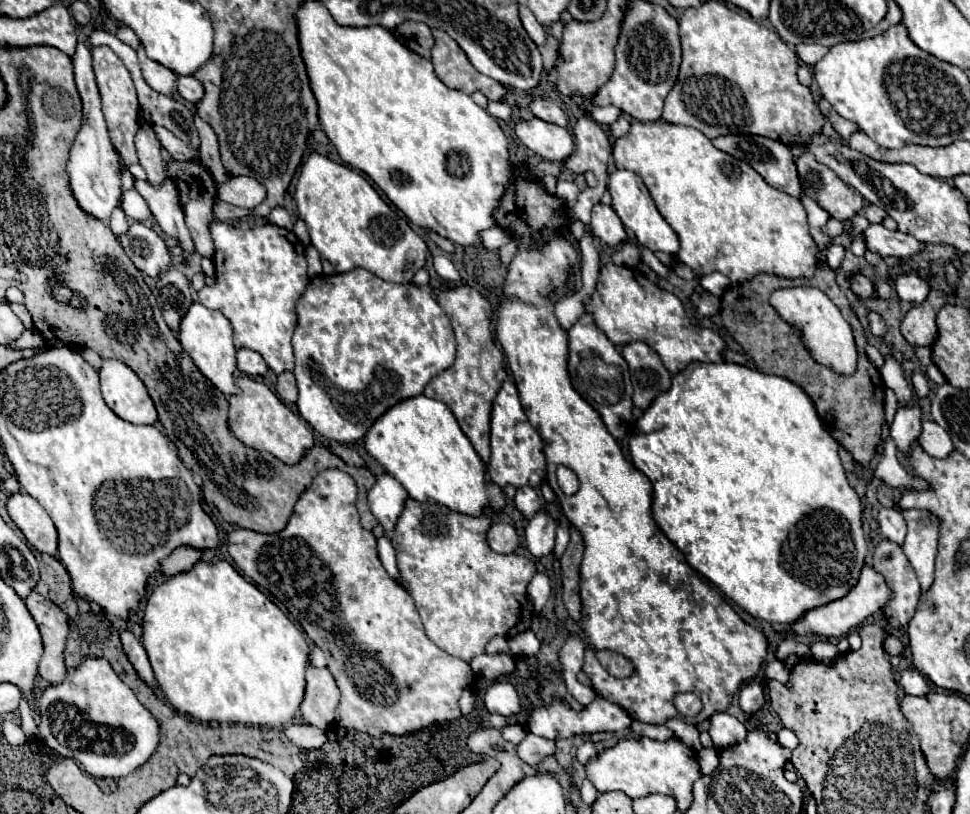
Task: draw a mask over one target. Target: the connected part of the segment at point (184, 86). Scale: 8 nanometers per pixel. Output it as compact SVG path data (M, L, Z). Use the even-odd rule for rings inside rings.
M177 75L175 83L177 83L179 95L181 95L183 99L187 99L187 101L197 103L197 101L203 97L203 85L201 85L197 79L187 77L187 75Z

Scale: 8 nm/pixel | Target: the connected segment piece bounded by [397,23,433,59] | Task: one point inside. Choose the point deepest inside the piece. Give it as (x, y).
(420, 32)

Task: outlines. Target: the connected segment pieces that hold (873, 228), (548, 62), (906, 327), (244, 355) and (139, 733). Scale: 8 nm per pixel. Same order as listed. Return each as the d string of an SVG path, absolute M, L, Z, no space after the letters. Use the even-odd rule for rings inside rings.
M869 225L865 229L865 245L883 257L915 257L927 249L927 243L917 241L913 235L889 231L883 225Z
M549 37L549 39L547 39L547 45L539 47L539 51L541 51L541 55L543 55L543 67L545 67L547 71L551 71L551 69L555 67L555 63L557 63L557 57L559 57L559 39Z
M931 291L929 299L911 307L901 323L901 333L909 345L931 345L937 335L935 317L939 309L945 305L945 295L939 291Z
M237 349L237 369L249 377L263 377L269 371L263 357L253 349Z
M83 657L81 663L67 673L63 683L47 687L39 699L39 717L41 739L59 755L77 761L93 777L127 777L137 767L141 767L159 745L159 723L103 657Z

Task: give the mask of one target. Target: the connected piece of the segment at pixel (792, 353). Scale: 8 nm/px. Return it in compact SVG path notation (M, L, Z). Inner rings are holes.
M819 263L815 269L815 275L809 279L807 277L799 277L799 279L777 277L777 281L773 281L773 275L759 273L753 279L745 281L741 285L733 285L725 291L725 295L721 297L721 317L723 317L723 325L729 329L731 337L743 347L743 351L757 365L757 369L767 375L773 373L779 377L787 377L789 381L799 385L815 403L817 413L819 413L825 429L833 435L833 439L837 439L853 455L853 459L857 463L869 465L869 461L873 459L875 449L881 441L881 429L885 423L885 413L883 413L885 385L881 381L879 371L865 355L867 339L865 339L863 327L861 327L857 315L851 311L849 301L845 299L843 291L837 287L833 269L827 263ZM801 283L815 285L821 291L825 291L829 295L829 299L839 307L843 317L849 321L853 335L855 335L857 349L859 349L855 375L851 375L851 377L837 375L829 367L815 363L815 359L811 359L811 355L803 347L799 333L793 327L789 327L787 323L783 323L783 319L779 319L777 313L773 313L773 307L769 305L769 295L773 291L773 285L775 287L793 287L793 285L801 285Z

